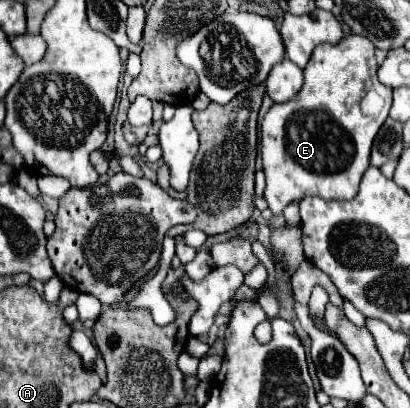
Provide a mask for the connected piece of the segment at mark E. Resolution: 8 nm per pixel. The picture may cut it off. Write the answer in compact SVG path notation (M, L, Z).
M348 35L336 45L318 45L310 63L304 67L304 87L288 103L272 105L262 119L262 163L266 175L264 199L274 215L282 213L292 201L308 195L322 199L354 199L360 179L370 165L372 141L388 117L392 107L392 89L382 85L376 77L376 47L362 35Z

